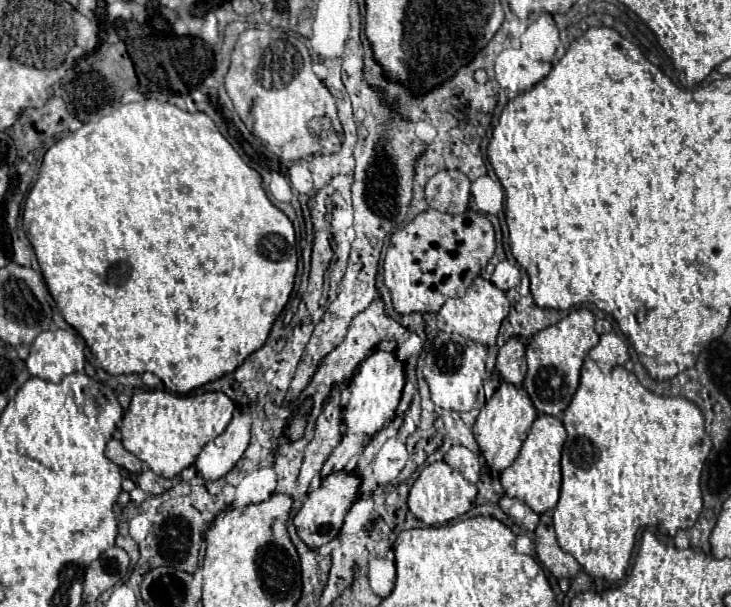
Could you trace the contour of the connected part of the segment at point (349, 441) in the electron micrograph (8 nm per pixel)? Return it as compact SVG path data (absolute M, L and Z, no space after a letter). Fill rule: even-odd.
M346 436L346 438L342 438L342 442L334 448L334 452L330 454L330 458L324 462L324 466L320 470L320 476L326 478L332 472L344 470L344 466L348 464L348 460L354 458L358 452L362 452L364 444L366 444L366 440L362 436Z

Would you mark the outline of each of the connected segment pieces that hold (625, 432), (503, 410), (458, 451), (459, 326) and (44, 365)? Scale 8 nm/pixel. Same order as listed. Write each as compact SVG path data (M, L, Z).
M592 358L584 360L582 366L582 374L580 374L580 386L572 398L572 402L568 404L568 408L562 414L562 424L568 432L564 448L562 448L562 488L560 488L560 500L554 508L554 528L556 528L556 536L558 536L558 544L562 546L562 550L566 550L568 554L572 554L582 568L594 576L594 578L602 578L606 582L618 582L628 568L628 558L632 554L632 546L634 546L634 538L638 530L644 528L654 528L664 536L674 536L678 530L686 530L692 528L694 522L698 520L698 514L702 510L702 492L700 492L700 474L704 468L704 462L710 454L712 442L710 436L706 434L704 438L704 416L700 412L700 408L690 402L684 396L658 396L650 390L646 390L638 378L626 370L624 366L616 366L612 368L608 374L602 374L602 370L598 368L598 364Z
M502 382L498 386L498 390L494 392L494 396L480 410L480 418L474 424L474 438L480 446L482 456L486 458L486 464L492 470L502 472L504 468L508 468L514 462L514 458L520 452L522 442L526 440L526 434L530 432L534 418L536 418L536 410L534 410L534 404L530 402L530 398L526 398L526 390L522 386Z
M452 446L444 456L444 462L458 470L466 480L478 482L480 480L480 460L474 452L464 446Z
M478 276L472 282L472 286L466 290L464 298L450 298L440 308L440 312L436 314L436 324L438 324L438 330L442 330L442 332L456 332L456 334L462 334L464 338L470 338L484 346L494 346L500 324L508 316L508 312L510 312L510 302L508 302L506 294L502 290L498 290L492 282Z
M46 330L30 346L26 366L32 376L60 382L62 376L84 370L84 338L68 330Z

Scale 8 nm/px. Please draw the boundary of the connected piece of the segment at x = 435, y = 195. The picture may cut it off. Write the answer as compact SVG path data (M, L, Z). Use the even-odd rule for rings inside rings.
M444 170L426 184L428 206L448 214L462 214L470 202L470 180L460 170Z

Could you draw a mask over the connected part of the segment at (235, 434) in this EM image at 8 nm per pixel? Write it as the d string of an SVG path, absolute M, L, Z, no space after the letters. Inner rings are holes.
M240 410L238 414L234 414L228 428L202 448L196 460L196 470L202 474L202 478L218 480L236 466L236 462L248 448L250 424L252 420L248 412Z

